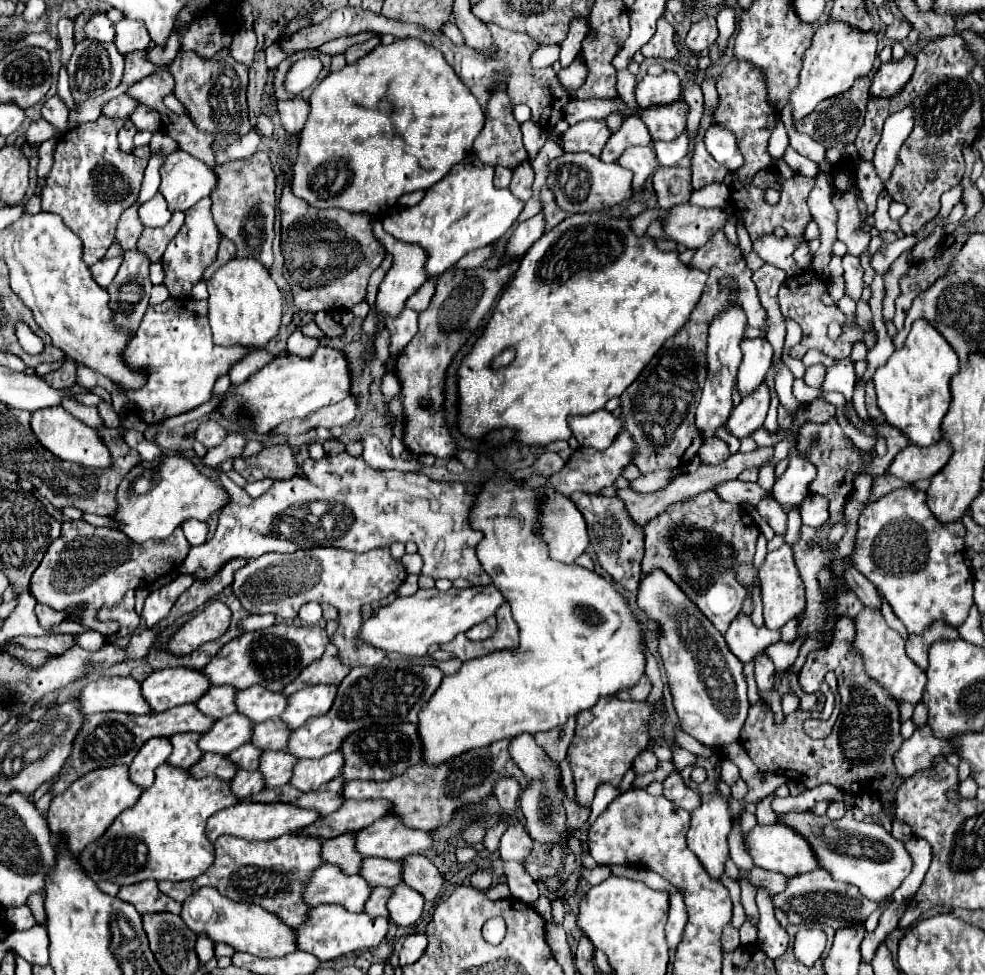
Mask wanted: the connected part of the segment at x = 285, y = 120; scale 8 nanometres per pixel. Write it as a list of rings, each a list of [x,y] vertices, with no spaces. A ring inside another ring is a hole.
[[[293,97],[279,101],[279,119],[285,133],[299,133],[309,117],[309,101],[303,97]]]

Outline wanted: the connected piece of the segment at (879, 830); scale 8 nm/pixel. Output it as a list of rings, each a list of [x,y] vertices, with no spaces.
[[[847,807],[845,817],[839,821],[829,821],[827,815],[813,815],[811,809],[805,809],[783,813],[777,823],[797,829],[797,833],[801,833],[805,841],[809,841],[809,847],[813,849],[819,867],[829,871],[835,881],[859,887],[859,891],[875,903],[891,897],[911,871],[911,857],[905,851],[903,841],[895,839],[877,823],[855,821],[851,807]]]

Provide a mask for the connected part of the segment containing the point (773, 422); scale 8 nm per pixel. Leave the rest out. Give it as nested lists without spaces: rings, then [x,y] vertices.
[[[769,387],[771,391],[771,403],[769,403],[769,413],[767,413],[767,419],[765,419],[765,427],[771,429],[771,431],[777,431],[779,425],[777,425],[777,407],[779,407],[779,397],[777,393],[773,391],[773,387]]]

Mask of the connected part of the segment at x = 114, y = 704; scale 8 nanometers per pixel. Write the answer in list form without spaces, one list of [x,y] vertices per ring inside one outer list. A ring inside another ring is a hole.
[[[101,677],[87,683],[77,699],[81,715],[99,711],[145,715],[151,711],[141,695],[141,685],[133,677]]]

